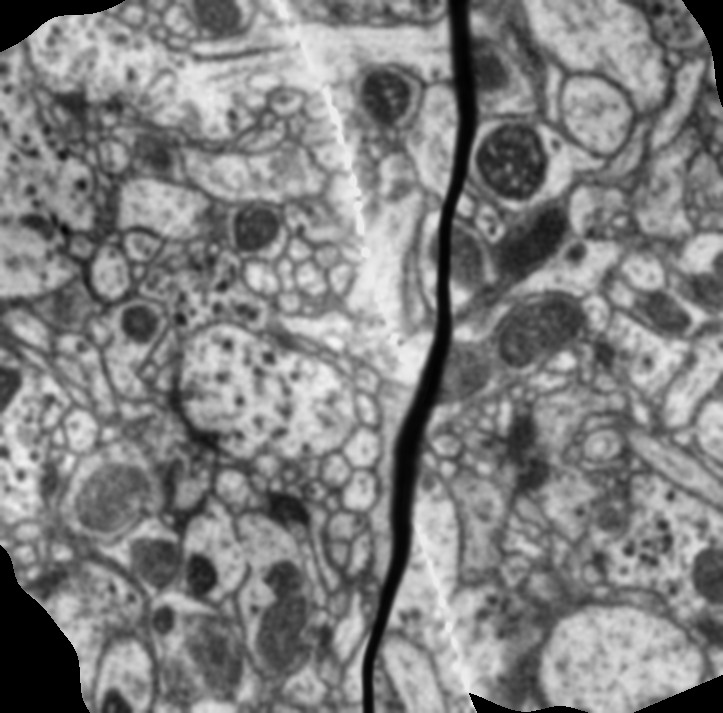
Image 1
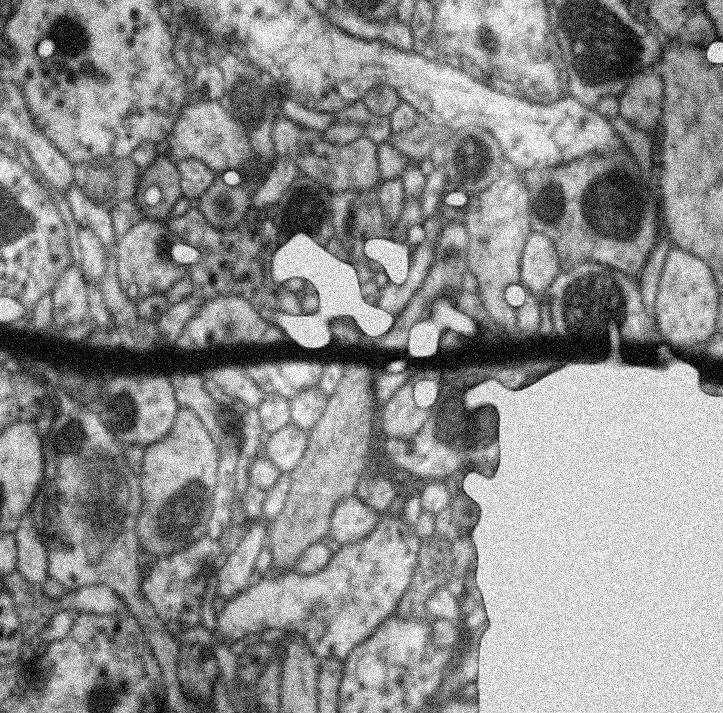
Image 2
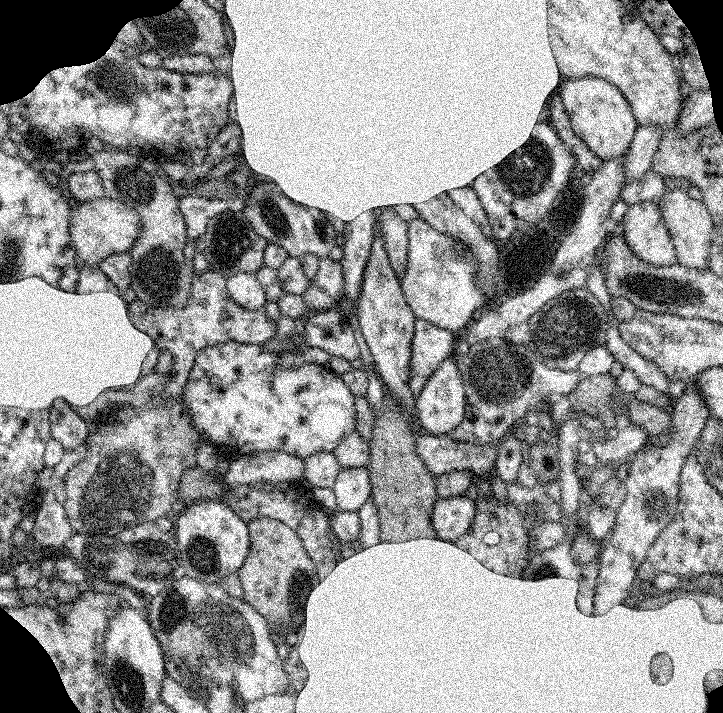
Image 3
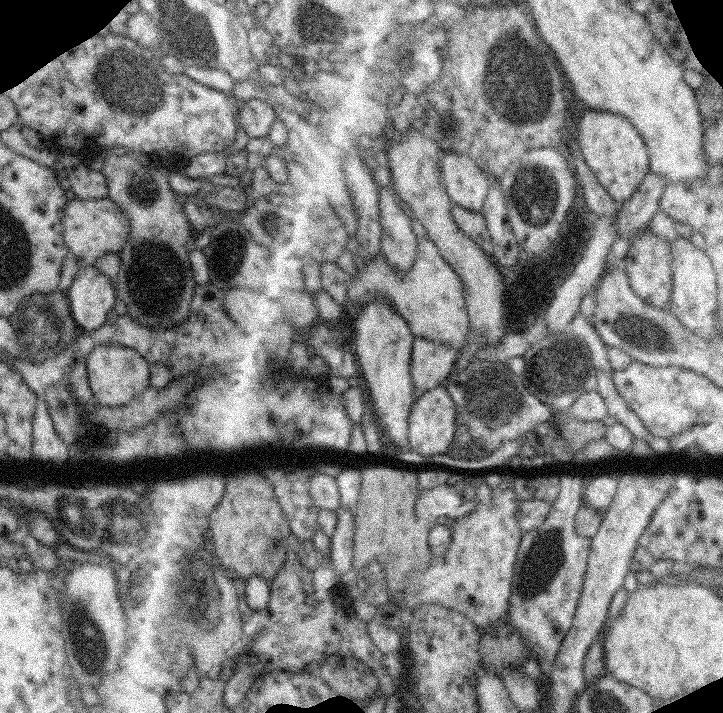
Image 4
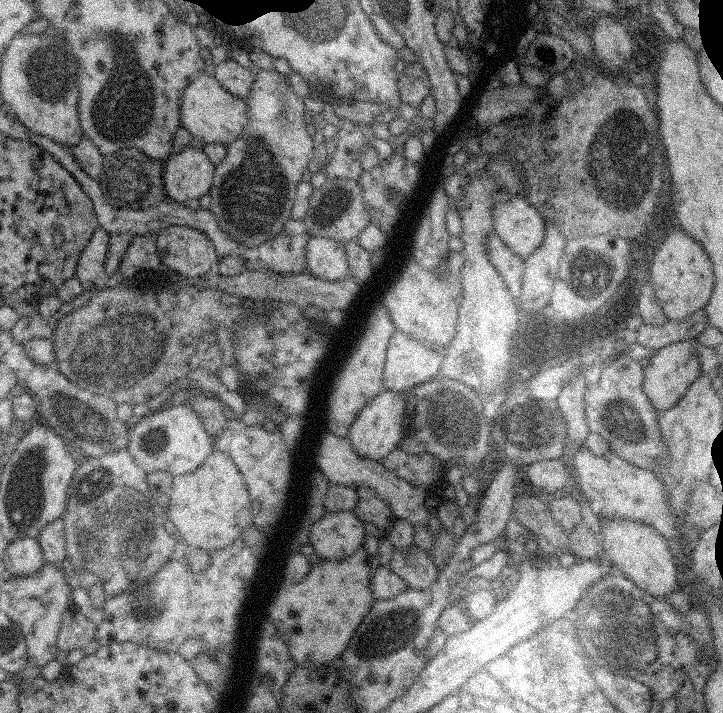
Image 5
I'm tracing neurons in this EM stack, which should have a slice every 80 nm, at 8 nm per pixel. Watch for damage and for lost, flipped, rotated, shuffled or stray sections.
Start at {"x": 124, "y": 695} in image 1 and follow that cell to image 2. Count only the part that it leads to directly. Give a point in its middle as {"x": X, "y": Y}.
{"x": 9, "y": 481}

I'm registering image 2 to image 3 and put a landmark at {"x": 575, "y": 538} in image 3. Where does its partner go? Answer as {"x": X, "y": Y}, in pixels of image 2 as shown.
{"x": 454, "y": 610}

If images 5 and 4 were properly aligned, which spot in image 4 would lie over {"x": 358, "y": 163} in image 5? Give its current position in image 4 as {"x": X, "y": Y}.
{"x": 234, "y": 206}

